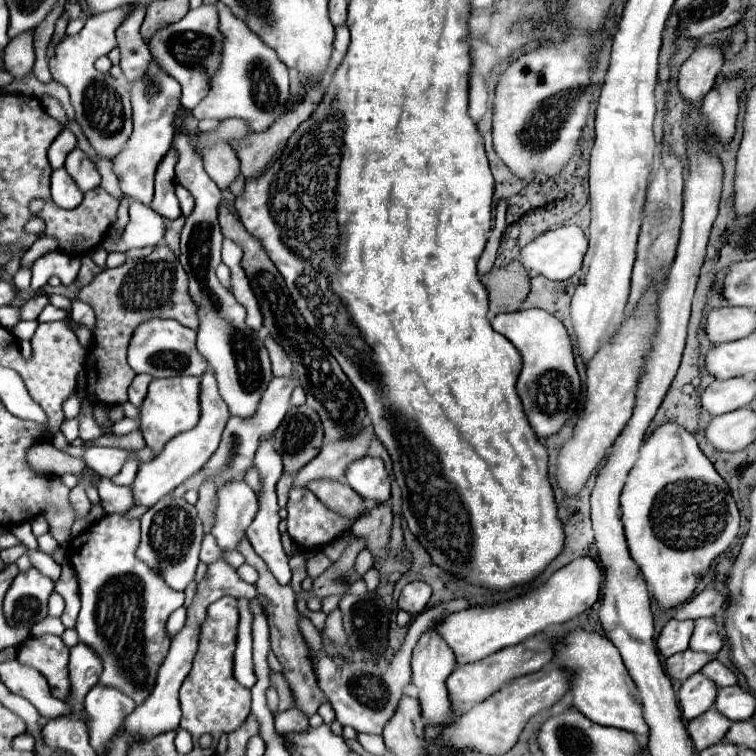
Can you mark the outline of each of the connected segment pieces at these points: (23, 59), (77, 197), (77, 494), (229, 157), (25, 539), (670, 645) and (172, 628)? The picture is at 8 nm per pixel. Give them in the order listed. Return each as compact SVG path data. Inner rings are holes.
M25 32L19 34L17 38L13 38L7 48L3 50L3 62L5 62L5 70L15 78L21 80L29 74L29 70L33 68L35 62L35 54L33 54L33 40L31 40L33 32Z
M65 168L53 170L51 174L51 196L59 208L77 208L83 202L83 192Z
M75 486L75 488L71 490L69 500L71 500L71 504L73 504L75 512L77 512L77 518L89 514L89 510L91 510L91 502L89 502L89 498L87 498L83 486Z
M225 142L205 150L203 162L205 162L205 172L219 186L219 190L227 190L229 184L235 182L237 176L241 174L239 158L233 152L233 148Z
M29 522L19 524L19 526L13 526L11 532L13 532L13 534L15 534L15 536L17 536L29 550L39 550L39 544L37 544L33 532L31 532L31 524L29 524Z
M669 620L665 624L665 628L661 630L659 638L657 638L657 648L659 652L669 658L677 652L683 652L689 648L689 640L693 634L695 622L693 620Z
M179 608L179 610L175 610L175 612L169 616L169 622L167 622L167 632L169 632L169 636L173 638L183 626L185 626L185 608Z

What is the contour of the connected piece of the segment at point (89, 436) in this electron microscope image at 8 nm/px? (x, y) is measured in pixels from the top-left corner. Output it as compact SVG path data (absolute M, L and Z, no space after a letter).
M91 408L85 410L83 418L81 418L81 432L79 432L79 438L83 442L91 442L91 440L97 440L99 436L103 436L103 430L93 422L93 414L91 414Z

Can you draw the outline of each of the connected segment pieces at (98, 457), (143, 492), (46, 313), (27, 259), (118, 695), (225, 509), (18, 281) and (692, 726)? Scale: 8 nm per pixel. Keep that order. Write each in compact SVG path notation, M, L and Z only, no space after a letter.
M68 444L63 451L71 456L83 458L87 468L95 470L103 478L115 476L129 458L129 452L119 448L101 448L101 446L75 446Z
M207 368L205 374L201 376L199 402L201 402L201 418L199 418L197 426L187 430L187 432L181 432L181 434L173 436L165 444L165 448L151 462L145 462L145 464L139 466L137 478L131 484L133 496L135 496L135 504L153 506L159 498L167 496L171 490L175 490L189 476L199 472L205 466L205 462L213 456L213 452L217 450L219 440L221 440L221 432L223 432L223 428L225 428L225 424L229 420L229 410L227 410L227 404L223 402L223 398L219 396L217 378L215 378L215 372L211 368Z
M47 304L45 310L39 314L37 320L39 320L39 322L53 322L53 320L67 320L67 318L69 318L69 316L67 316L65 310L59 310L59 308Z
M41 234L41 236L35 240L35 244L25 252L21 264L23 264L23 266L29 266L29 264L33 264L33 260L37 260L39 256L43 256L43 254L47 254L47 252L51 252L51 250L57 250L57 246L59 246L59 240L57 240L55 236L45 236L45 234Z
M95 684L85 700L85 712L89 716L89 738L97 754L105 752L105 746L123 726L123 718L133 712L135 702L113 686Z
M229 480L217 488L217 520L211 534L223 550L235 550L257 514L257 496L245 480Z
M19 268L19 272L15 274L15 288L17 290L25 290L31 284L31 268Z
M711 708L709 712L687 722L687 732L689 732L695 748L701 752L701 750L705 750L705 746L713 746L713 744L721 742L727 734L729 726L731 726L731 720L725 718L723 714L719 714L715 708Z

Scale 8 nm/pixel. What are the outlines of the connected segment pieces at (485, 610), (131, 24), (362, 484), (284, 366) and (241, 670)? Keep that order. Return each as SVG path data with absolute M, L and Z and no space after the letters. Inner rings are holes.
M583 556L557 570L545 584L529 590L527 594L503 600L493 606L483 606L483 608L477 606L453 612L445 616L445 620L441 620L435 626L435 630L453 650L457 666L463 666L479 662L489 654L495 654L497 650L503 650L525 638L531 638L539 632L551 630L555 626L561 626L577 618L597 602L599 590L601 590L601 568L591 556Z
M129 4L129 14L117 28L117 46L121 50L121 70L129 82L141 78L145 74L145 66L151 62L149 46L143 42L139 34L139 26L145 18L147 6Z
M365 456L365 458L351 462L347 466L345 480L365 500L385 502L389 498L391 478L389 478L381 458Z
M271 336L265 338L265 348L271 356L271 364L273 364L273 374L275 376L281 376L281 374L291 374L291 362L289 362L289 356L285 354L285 350L281 346L277 346L277 342L273 342Z
M239 600L239 638L237 638L237 652L235 652L235 678L245 688L253 688L257 682L255 670L253 670L253 658L251 658L251 612L249 612L249 600Z

